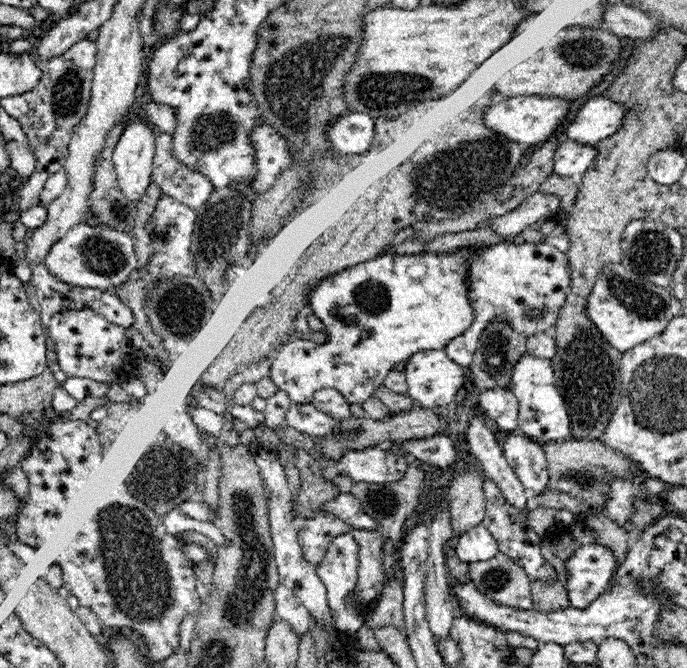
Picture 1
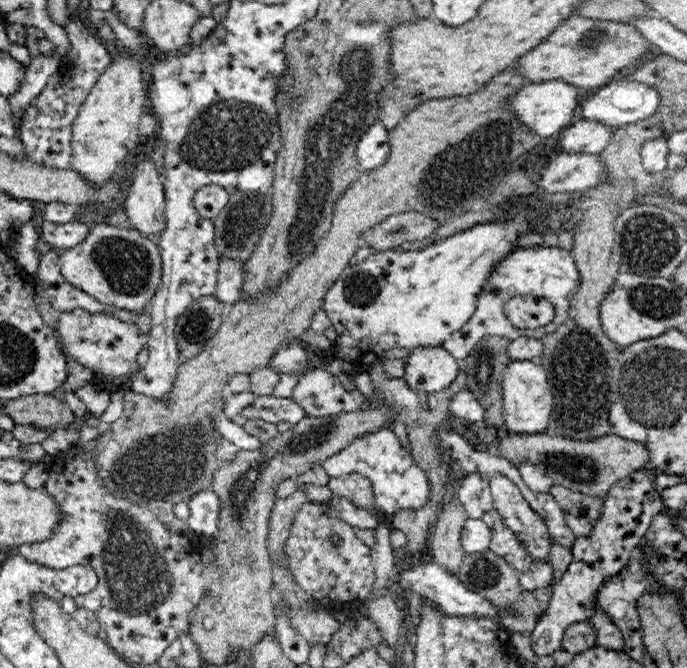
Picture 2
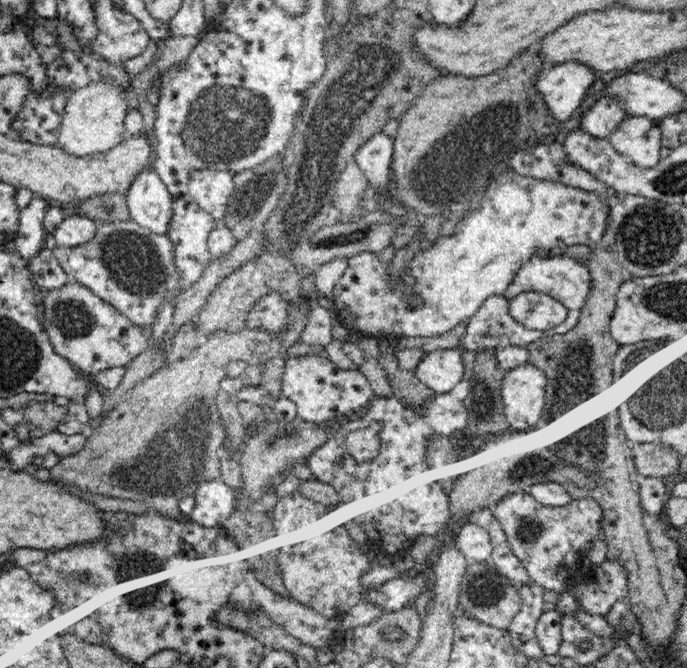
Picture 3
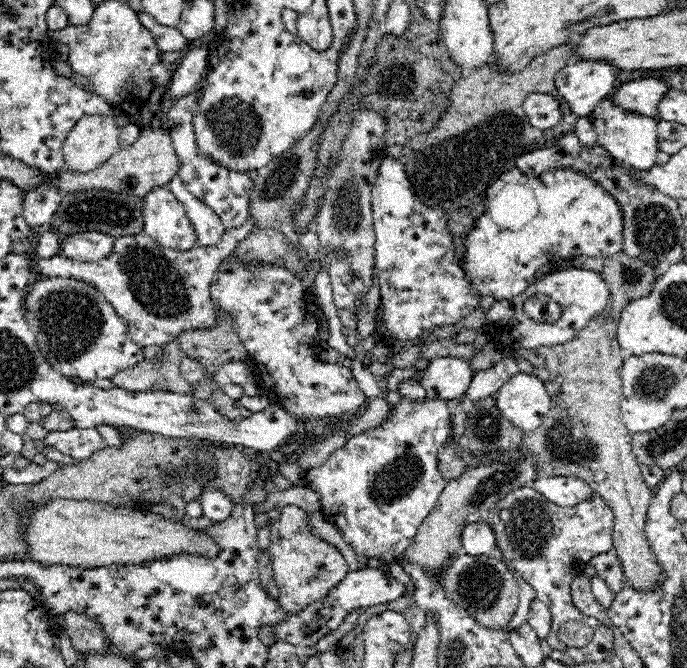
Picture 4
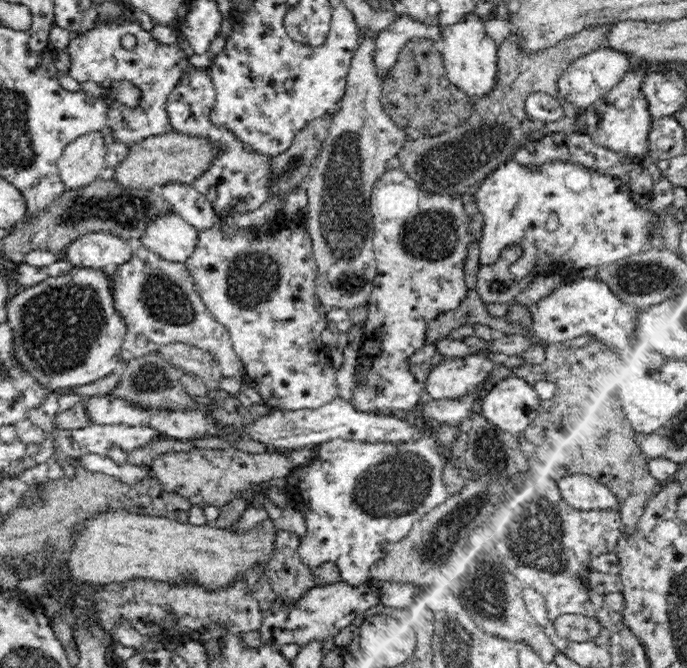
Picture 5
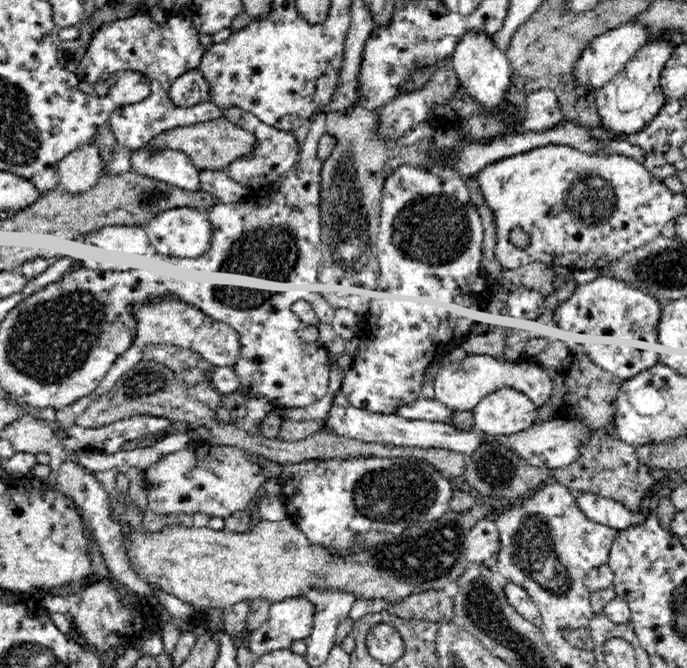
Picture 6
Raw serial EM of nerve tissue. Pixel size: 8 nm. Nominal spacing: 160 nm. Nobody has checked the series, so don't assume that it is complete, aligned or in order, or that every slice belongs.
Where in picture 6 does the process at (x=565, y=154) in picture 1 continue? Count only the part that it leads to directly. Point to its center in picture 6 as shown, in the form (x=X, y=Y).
(x=682, y=73)

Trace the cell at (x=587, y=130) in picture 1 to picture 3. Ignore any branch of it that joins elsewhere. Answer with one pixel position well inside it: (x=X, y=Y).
(x=639, y=94)

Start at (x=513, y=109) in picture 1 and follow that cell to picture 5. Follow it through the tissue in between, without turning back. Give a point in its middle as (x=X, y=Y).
(x=588, y=79)

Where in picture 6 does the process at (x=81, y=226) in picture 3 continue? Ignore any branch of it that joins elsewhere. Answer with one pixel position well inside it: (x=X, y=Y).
(x=114, y=242)

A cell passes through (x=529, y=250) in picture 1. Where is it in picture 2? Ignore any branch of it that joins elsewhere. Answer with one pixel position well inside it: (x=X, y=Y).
(x=546, y=271)

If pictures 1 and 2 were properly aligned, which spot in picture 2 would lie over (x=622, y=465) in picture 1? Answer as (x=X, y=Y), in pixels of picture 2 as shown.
(x=615, y=458)

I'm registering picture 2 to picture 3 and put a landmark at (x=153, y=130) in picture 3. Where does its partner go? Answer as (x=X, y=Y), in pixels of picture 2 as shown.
(x=158, y=140)

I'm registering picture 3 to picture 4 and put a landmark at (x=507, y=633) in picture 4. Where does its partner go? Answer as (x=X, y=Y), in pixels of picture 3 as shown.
(x=511, y=642)

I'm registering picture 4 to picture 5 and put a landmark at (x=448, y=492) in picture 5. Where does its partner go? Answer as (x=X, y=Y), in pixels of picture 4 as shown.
(x=451, y=489)

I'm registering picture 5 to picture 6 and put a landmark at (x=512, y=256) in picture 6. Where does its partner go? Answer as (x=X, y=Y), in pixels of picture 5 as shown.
(x=509, y=261)

